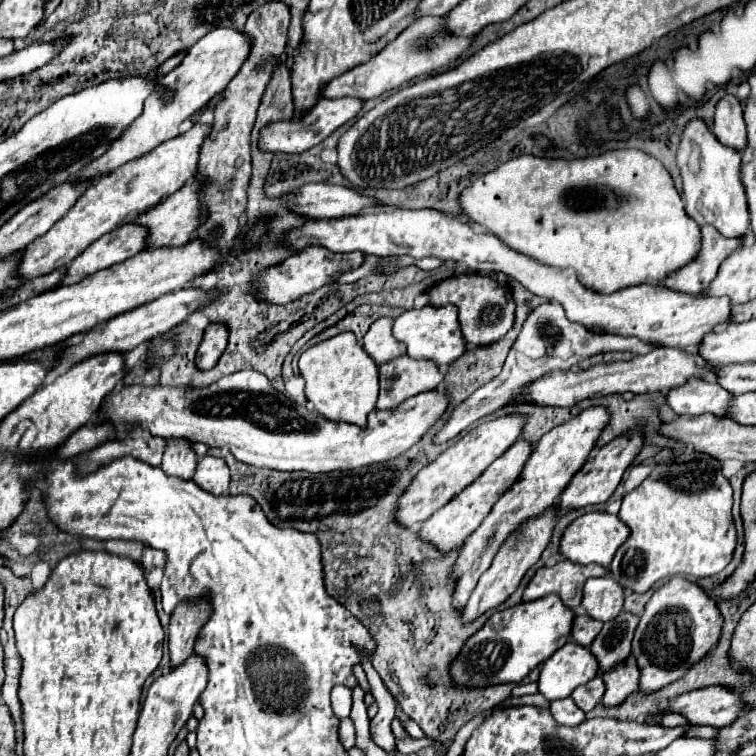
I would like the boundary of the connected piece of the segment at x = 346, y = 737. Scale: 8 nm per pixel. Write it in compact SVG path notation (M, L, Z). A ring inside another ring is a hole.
M351 718L340 720L339 739L346 750L350 750L356 744L356 730L354 730L354 724Z

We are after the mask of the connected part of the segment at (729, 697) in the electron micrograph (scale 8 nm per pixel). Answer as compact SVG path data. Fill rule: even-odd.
M708 686L700 690L692 690L670 698L664 712L682 714L686 724L690 726L714 726L722 728L732 724L736 716L744 710L740 696L722 688L722 686Z

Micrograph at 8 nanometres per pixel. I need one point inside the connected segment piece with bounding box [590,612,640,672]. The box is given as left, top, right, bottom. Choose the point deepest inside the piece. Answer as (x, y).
(612, 645)

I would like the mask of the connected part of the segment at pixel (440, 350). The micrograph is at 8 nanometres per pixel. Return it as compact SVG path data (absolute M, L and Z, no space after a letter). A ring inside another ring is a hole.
M424 306L420 310L406 310L402 316L394 320L394 338L408 346L408 356L412 358L428 358L438 366L450 366L456 358L466 352L466 344L458 324L458 312L452 306Z

